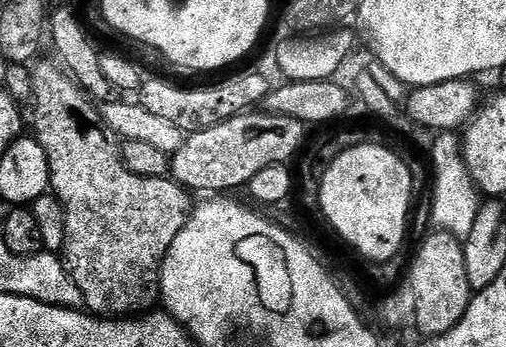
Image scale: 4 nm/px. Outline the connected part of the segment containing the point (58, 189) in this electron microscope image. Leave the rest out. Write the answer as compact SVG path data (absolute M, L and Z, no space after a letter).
M49 63L32 64L33 78L33 94L31 98L31 106L33 105L33 115L31 111L31 131L35 136L37 143L43 145L43 149L47 153L47 161L49 162L49 181L51 184L52 194L57 196L58 201L63 205L63 209L67 213L67 241L63 252L63 262L69 275L75 281L75 285L79 285L79 293L83 293L83 301L85 307L88 308L94 316L97 317L137 317L142 313L149 313L154 310L153 306L158 306L159 299L159 280L161 278L161 262L167 257L167 253L171 249L171 245L175 241L175 237L179 237L179 233L183 233L183 225L187 225L187 221L193 216L193 208L195 206L194 196L186 187L181 187L173 182L172 178L166 177L156 179L155 177L139 177L135 173L131 173L127 169L127 165L121 156L121 143L118 136L113 134L113 130L101 122L101 112L95 106L94 100L90 99L77 82L73 80L72 75L64 69L52 67Z

